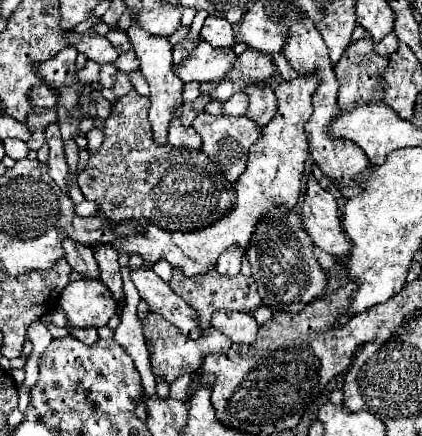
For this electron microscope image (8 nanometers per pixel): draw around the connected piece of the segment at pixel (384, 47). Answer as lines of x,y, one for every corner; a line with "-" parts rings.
389,33
389,35
385,35
385,37
375,45
375,53
379,53
381,57
389,57
397,45
399,45
397,35
395,35
395,33

